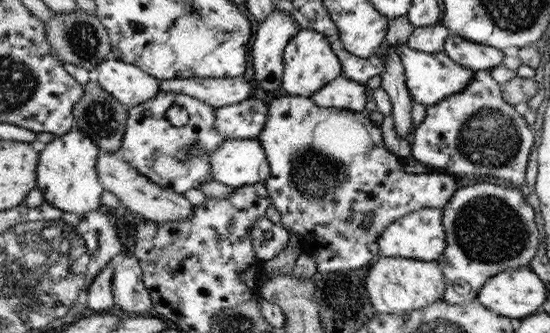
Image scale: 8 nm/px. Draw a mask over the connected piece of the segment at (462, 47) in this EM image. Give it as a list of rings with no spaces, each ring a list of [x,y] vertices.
[[[450,35],[444,41],[444,52],[458,64],[476,70],[490,70],[500,66],[506,51],[488,44]]]

